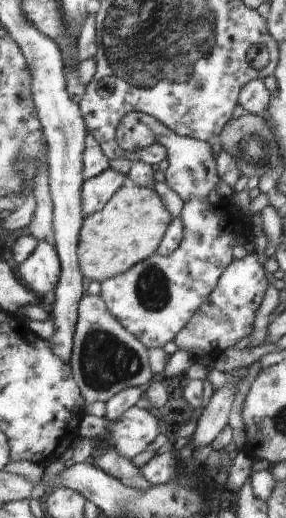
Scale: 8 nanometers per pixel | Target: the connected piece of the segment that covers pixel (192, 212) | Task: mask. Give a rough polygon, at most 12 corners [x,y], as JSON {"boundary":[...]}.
{"boundary":[[124,114],[122,150],[166,148],[184,231],[100,284],[148,350],[172,341],[233,261],[248,214],[216,192],[210,142]]}

